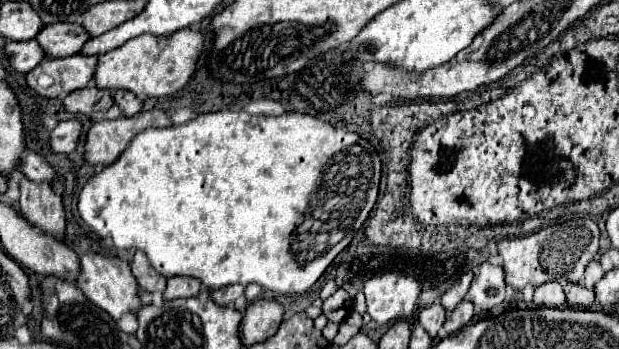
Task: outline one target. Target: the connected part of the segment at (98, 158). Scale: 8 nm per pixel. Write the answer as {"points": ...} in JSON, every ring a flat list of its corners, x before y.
{"points":[[149,110,139,112,131,118,117,118,117,120,105,120,95,122,85,138,85,152,83,158,87,164,97,166,109,166,113,164,119,154,129,146,129,142,147,128,163,128,169,126,171,120,163,110]]}

